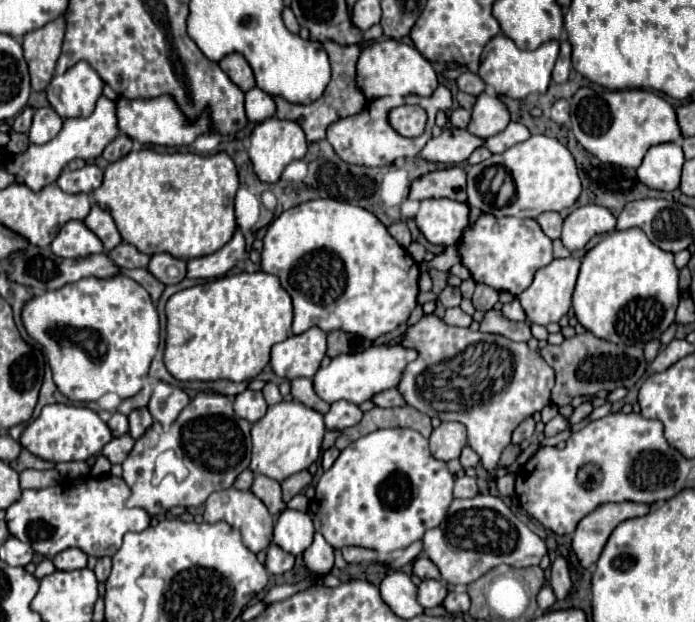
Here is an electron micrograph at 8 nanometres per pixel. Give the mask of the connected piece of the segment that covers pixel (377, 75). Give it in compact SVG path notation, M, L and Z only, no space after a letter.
M374 41L360 51L356 63L356 85L364 93L366 101L374 101L386 95L428 97L438 87L438 79L430 61L424 59L414 47L402 41Z

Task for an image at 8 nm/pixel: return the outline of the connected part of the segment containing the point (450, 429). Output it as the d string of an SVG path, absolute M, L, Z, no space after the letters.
M442 423L430 435L430 451L440 461L458 459L466 445L466 427L462 423Z

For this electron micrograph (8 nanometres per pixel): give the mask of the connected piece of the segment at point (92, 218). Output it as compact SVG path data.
M92 201L90 213L88 213L88 217L84 219L84 223L86 223L86 227L88 227L92 233L96 233L96 237L104 243L104 249L106 249L106 251L110 251L112 247L116 247L116 245L122 241L122 237L120 237L116 225L114 225L114 221L112 221L112 215L110 215L108 211L100 209L94 201Z

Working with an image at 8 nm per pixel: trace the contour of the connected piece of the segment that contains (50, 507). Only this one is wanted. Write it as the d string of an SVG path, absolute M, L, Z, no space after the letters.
M114 475L64 481L46 489L24 489L20 501L12 503L6 509L6 525L14 537L18 537L24 543L30 543L32 549L44 557L54 557L56 553L68 547L82 549L86 555L92 555L92 557L106 557L106 555L112 557L120 549L124 533L144 531L150 523L150 515L144 509L126 507L128 497L130 497L128 485L124 483L122 477L114 477Z

